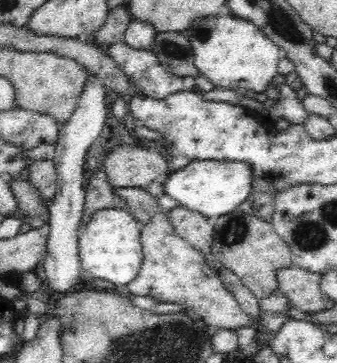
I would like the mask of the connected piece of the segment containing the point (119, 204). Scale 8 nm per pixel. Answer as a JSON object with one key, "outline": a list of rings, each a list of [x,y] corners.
{"outline":[[[102,170],[92,173],[86,185],[81,227],[86,226],[90,217],[100,209],[125,208],[126,203],[115,195],[115,189],[109,185],[106,173]]]}

